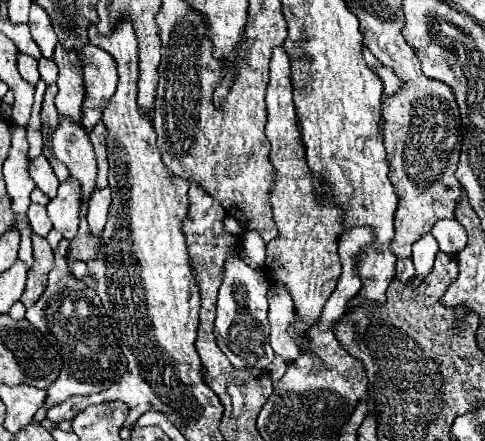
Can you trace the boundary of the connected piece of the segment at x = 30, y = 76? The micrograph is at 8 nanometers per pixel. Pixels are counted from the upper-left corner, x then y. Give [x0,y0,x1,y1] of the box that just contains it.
[17,54,41,86]

